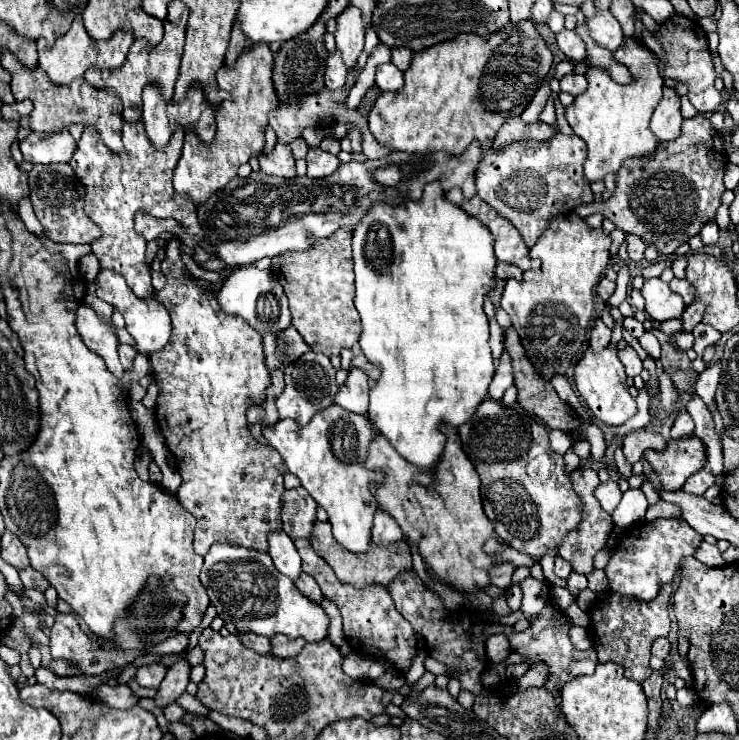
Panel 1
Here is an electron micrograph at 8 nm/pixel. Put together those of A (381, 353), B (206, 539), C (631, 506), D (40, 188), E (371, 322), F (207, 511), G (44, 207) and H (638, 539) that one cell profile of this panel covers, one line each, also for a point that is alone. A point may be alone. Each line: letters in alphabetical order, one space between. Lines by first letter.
A E
B F
C
D G
H

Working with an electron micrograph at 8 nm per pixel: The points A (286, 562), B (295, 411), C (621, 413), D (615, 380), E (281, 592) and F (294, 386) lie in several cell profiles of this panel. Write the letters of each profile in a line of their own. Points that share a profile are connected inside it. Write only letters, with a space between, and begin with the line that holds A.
A
B F
C D
E

